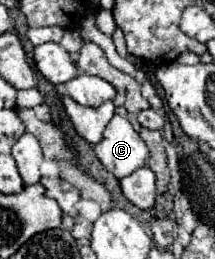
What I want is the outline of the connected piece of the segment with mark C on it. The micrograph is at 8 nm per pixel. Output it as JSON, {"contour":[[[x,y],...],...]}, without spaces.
{"contour":[[[114,114],[104,130],[104,138],[94,146],[96,158],[116,178],[130,176],[134,170],[146,166],[148,148],[132,128],[128,118]]]}

